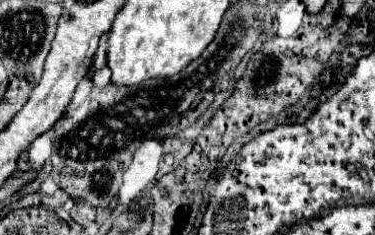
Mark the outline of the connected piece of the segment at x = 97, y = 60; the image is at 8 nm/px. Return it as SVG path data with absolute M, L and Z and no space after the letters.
M105 33L105 35L101 37L101 41L99 41L99 49L97 49L95 57L93 57L93 65L91 65L89 77L93 77L95 71L101 69L101 67L105 67L105 65L107 65L107 33Z

